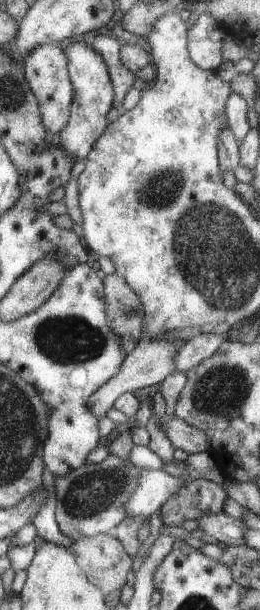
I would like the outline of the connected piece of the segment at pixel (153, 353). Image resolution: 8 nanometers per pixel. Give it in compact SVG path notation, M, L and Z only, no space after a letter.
M141 339L135 348L126 356L126 361L122 364L122 369L114 378L107 380L103 387L90 397L89 406L91 413L98 418L106 415L106 413L114 407L119 396L129 392L135 392L139 389L163 383L163 380L174 372L175 360L173 356L177 354L177 346L175 341L162 339Z

